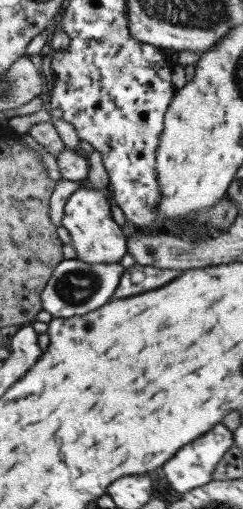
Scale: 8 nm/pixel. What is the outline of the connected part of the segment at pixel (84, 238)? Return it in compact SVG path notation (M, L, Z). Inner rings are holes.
M82 185L70 194L63 208L61 226L70 236L70 246L75 250L76 259L88 264L118 263L127 252L126 239L119 225L114 223L108 200L102 192Z

